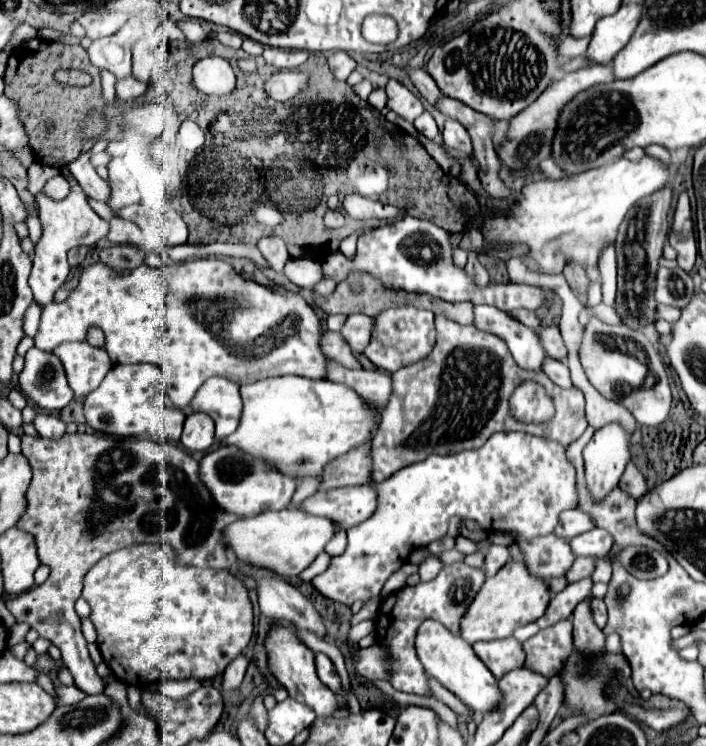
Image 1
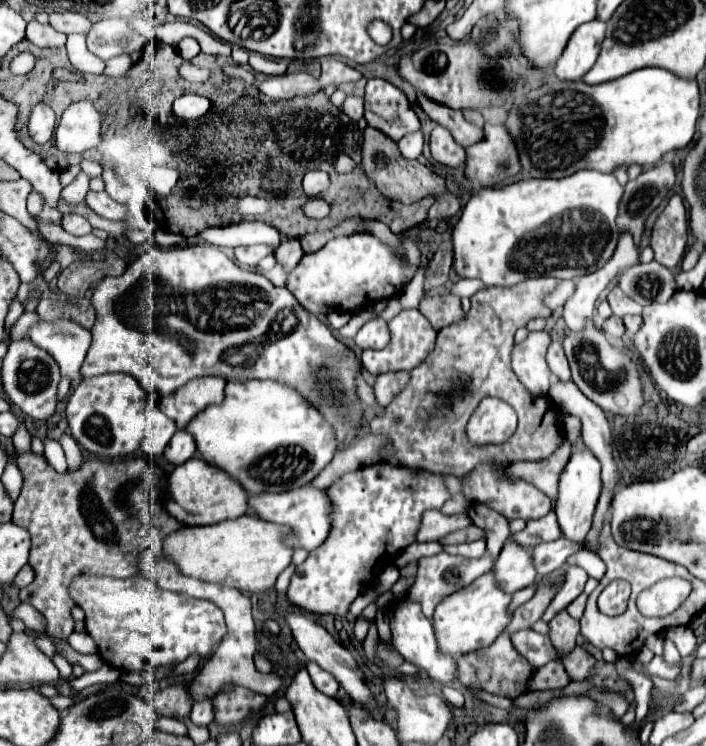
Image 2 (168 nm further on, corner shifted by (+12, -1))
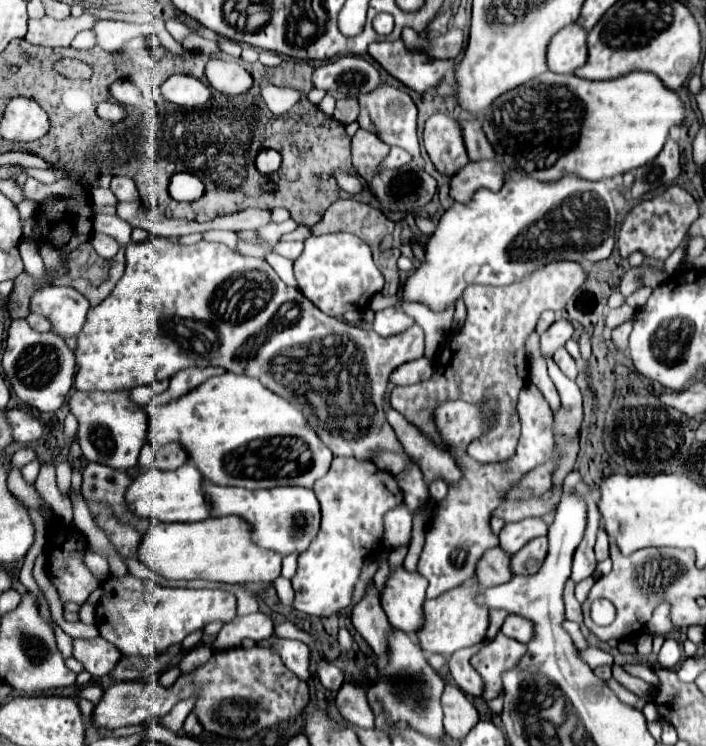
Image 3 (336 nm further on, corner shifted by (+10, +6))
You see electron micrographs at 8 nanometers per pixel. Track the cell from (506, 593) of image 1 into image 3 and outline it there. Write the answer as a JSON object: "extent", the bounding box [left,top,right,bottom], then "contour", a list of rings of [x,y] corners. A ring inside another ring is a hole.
{"extent":[418,581,488,657],"contour":[[[466,581],[458,585],[458,589],[450,589],[450,593],[442,593],[436,599],[428,599],[424,603],[424,627],[418,631],[418,641],[426,653],[440,653],[450,657],[458,649],[478,645],[486,639],[488,629],[488,609],[486,605],[478,605],[474,597],[482,593],[482,585],[478,581]]]}

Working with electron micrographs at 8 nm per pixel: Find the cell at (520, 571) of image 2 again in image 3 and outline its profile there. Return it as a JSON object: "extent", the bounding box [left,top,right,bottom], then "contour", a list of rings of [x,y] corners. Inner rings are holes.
{"extent":[476,547,510,587],"contour":[[[502,547],[488,549],[476,567],[476,579],[482,587],[494,587],[500,583],[510,581],[510,553]]]}

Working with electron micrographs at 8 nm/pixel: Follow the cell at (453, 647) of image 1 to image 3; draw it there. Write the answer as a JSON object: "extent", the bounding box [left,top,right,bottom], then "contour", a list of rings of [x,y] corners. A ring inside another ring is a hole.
{"extent":[382,567,428,635],"contour":[[[400,567],[388,577],[382,591],[382,609],[390,625],[408,635],[416,635],[424,625],[424,601],[428,581],[418,573],[408,573]]]}

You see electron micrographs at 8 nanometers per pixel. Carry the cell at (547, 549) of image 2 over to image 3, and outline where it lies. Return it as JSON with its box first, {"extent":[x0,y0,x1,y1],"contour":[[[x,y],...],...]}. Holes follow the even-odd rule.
{"extent":[512,537,548,575],"contour":[[[536,537],[524,545],[516,555],[512,555],[512,571],[516,575],[532,575],[542,567],[542,561],[548,553],[548,537]]]}

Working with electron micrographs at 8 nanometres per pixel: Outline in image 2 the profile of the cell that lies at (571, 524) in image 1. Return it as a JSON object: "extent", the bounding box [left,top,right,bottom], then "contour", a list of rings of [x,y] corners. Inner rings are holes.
{"extent":[510,512,560,548],"contour":[[[554,512],[546,514],[544,518],[530,520],[524,530],[514,532],[510,536],[512,542],[516,542],[516,544],[520,544],[524,548],[534,548],[540,542],[550,542],[550,540],[556,540],[556,538],[560,538],[560,526],[556,522]]]}

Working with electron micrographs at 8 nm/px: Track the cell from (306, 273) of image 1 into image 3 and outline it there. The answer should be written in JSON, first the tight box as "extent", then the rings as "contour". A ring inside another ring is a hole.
{"extent":[266,253,298,289],"contour":[[[276,253],[268,255],[266,260],[286,285],[298,289],[297,281],[293,273],[292,261]]]}

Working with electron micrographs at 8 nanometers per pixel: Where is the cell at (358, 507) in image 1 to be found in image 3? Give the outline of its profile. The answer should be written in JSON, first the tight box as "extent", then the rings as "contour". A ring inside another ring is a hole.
{"extent":[204,483,320,555],"contour":[[[204,483],[204,491],[212,501],[212,515],[238,515],[252,525],[254,543],[278,551],[282,555],[302,553],[308,549],[320,529],[320,505],[312,489],[306,487],[274,487],[274,489],[242,489]]]}

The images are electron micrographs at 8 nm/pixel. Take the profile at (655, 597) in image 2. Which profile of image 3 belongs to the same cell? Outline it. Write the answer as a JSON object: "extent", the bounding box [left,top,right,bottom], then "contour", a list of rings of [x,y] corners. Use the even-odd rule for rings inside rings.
{"extent":[646,601,676,635],"contour":[[[666,601],[658,603],[658,607],[654,609],[654,615],[646,627],[652,635],[670,635],[672,631],[676,631],[674,623],[670,621],[670,605],[666,605]]]}

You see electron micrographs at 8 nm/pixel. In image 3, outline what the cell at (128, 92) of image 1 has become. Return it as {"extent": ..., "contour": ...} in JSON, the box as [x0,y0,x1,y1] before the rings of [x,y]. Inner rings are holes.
{"extent":[94,21,136,53],"contour":[[[100,21],[94,25],[94,31],[98,45],[104,45],[110,53],[120,51],[136,35],[136,27],[126,21]]]}

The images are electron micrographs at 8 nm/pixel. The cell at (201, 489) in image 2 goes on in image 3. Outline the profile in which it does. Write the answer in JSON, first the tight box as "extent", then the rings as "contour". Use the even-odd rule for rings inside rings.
{"extent":[126,463,212,523],"contour":[[[186,463],[176,471],[148,469],[140,477],[136,477],[134,483],[128,487],[126,501],[136,515],[150,517],[152,521],[162,521],[162,523],[202,521],[212,517],[212,505],[202,489],[202,481],[204,481],[202,473],[192,463]]]}

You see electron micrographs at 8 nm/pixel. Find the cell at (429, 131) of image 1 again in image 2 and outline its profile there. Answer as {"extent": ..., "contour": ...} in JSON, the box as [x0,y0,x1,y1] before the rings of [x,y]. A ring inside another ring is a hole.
{"extent":[398,132,424,160],"contour":[[[414,132],[414,136],[404,136],[404,140],[398,142],[400,154],[406,160],[416,160],[422,154],[422,146],[424,146],[424,136],[422,132]]]}

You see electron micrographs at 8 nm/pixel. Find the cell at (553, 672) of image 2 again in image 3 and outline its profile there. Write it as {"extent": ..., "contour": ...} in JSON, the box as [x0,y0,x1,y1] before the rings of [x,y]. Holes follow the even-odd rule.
{"extent":[580,647,612,669],"contour":[[[586,647],[586,649],[580,649],[580,657],[584,661],[588,661],[588,665],[594,669],[598,665],[612,665],[612,655],[598,649],[598,647]]]}

